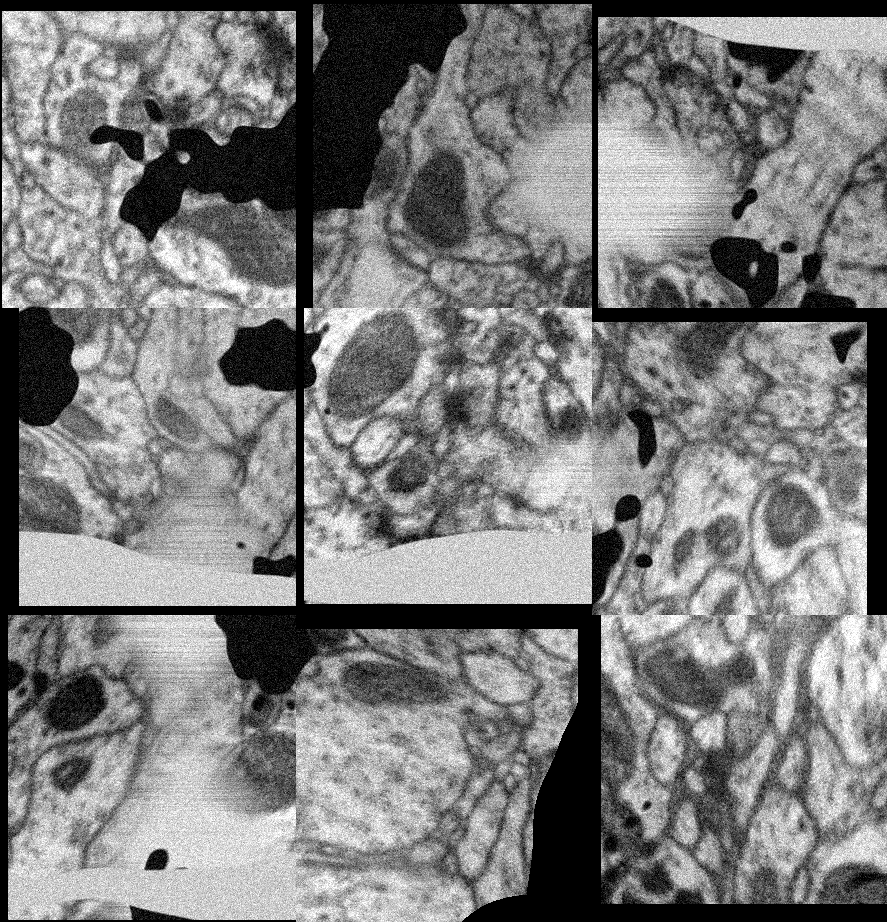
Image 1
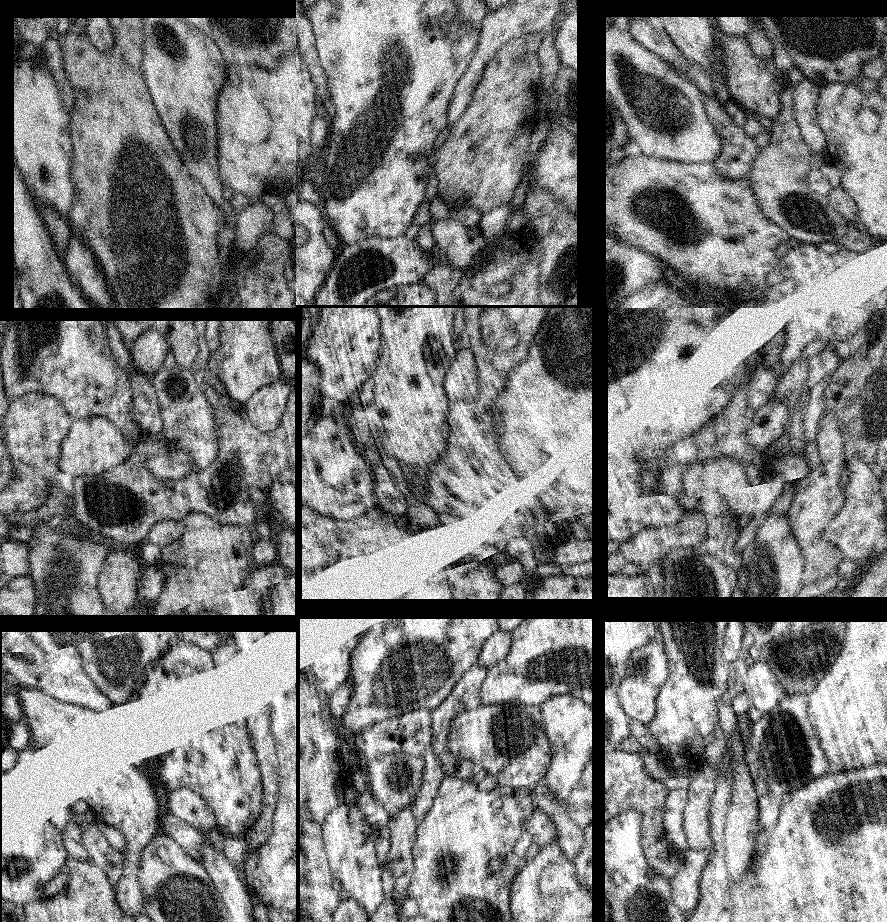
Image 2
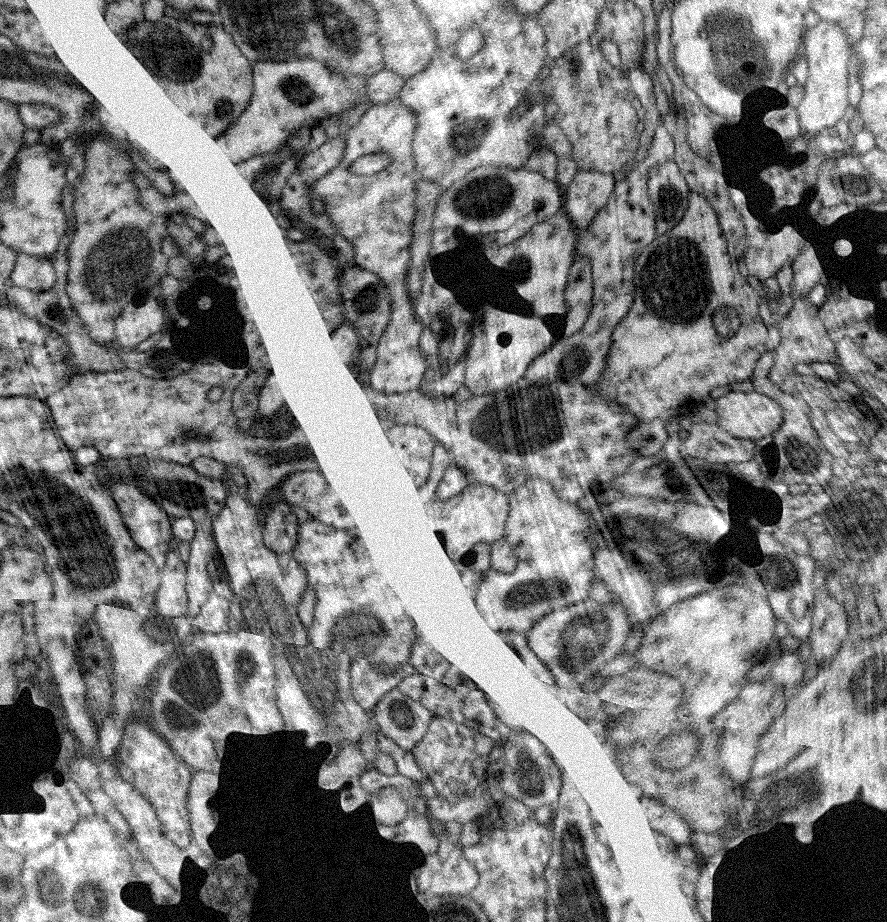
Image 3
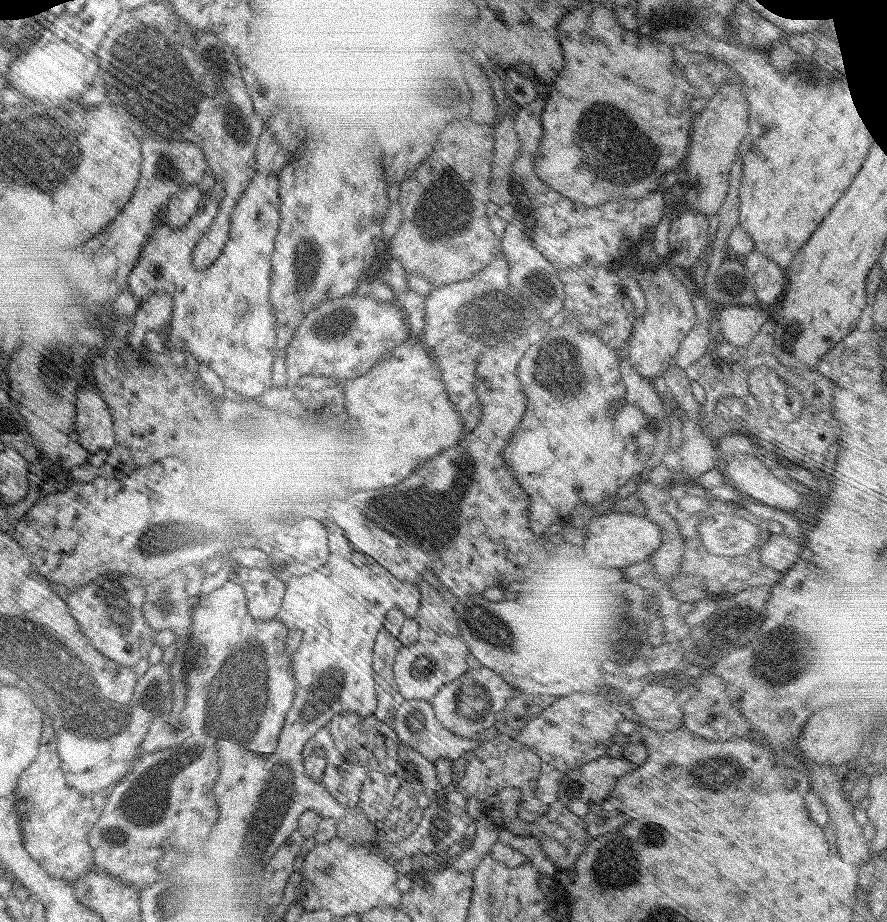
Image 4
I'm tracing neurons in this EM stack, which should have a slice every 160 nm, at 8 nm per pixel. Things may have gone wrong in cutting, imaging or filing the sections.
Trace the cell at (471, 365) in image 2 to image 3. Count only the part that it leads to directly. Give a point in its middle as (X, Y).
(578, 292)

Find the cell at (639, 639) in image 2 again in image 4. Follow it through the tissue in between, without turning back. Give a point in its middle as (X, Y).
(441, 654)

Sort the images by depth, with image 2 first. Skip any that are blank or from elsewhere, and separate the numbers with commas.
2, 1, 3, 4

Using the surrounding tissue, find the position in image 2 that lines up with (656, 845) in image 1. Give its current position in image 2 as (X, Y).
(164, 644)

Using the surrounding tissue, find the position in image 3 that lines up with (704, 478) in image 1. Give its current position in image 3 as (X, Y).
(532, 541)

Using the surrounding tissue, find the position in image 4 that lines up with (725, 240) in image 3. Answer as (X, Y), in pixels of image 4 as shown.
(607, 333)

